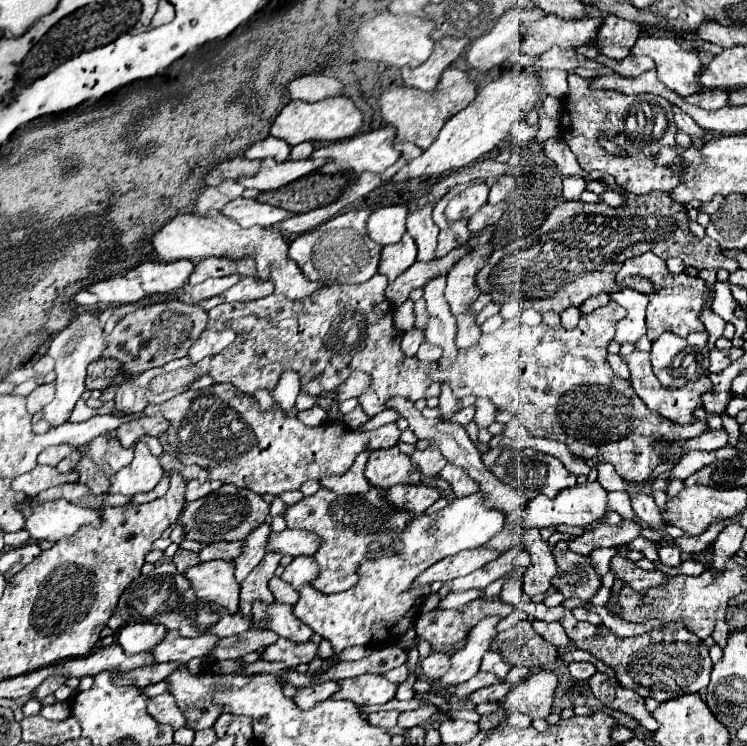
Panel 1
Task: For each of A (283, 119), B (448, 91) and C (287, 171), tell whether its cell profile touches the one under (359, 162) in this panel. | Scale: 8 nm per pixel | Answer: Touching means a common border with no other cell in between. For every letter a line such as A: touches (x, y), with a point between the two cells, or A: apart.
A: touches (343, 139)
B: touches (395, 131)
C: touches (323, 158)

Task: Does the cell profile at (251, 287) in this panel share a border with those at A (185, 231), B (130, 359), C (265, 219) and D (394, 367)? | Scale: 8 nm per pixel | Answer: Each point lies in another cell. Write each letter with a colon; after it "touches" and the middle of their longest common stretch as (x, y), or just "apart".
A: touches (271, 282)
B: touches (201, 308)
C: apart
D: touches (253, 299)

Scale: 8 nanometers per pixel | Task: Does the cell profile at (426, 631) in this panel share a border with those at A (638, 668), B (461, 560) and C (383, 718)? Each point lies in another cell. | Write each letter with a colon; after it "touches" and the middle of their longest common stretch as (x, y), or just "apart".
A: touches (507, 602)
B: apart
C: apart

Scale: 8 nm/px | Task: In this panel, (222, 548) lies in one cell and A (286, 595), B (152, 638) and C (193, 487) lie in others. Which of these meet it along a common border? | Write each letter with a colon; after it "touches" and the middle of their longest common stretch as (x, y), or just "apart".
A: apart
B: apart
C: apart

